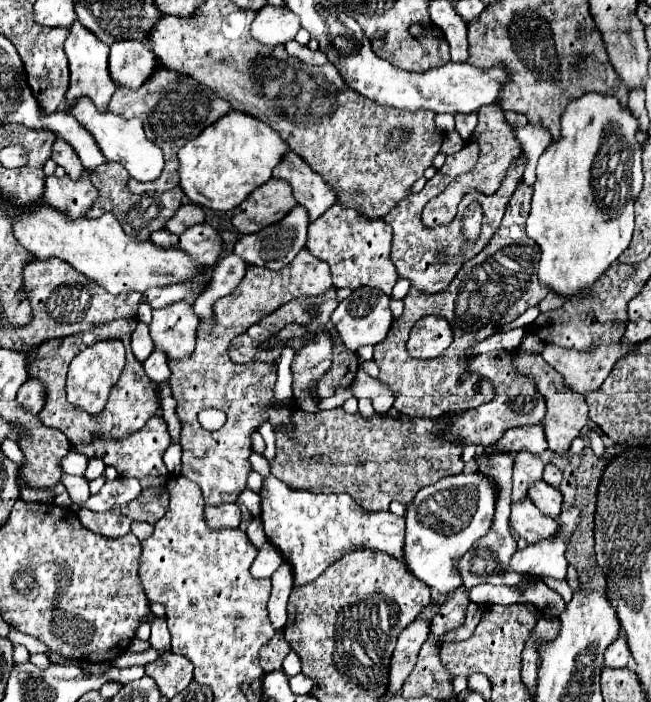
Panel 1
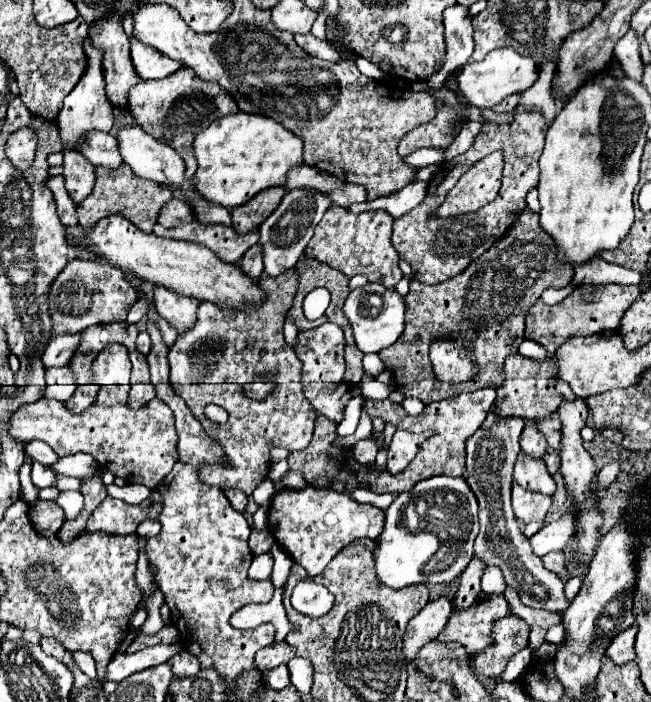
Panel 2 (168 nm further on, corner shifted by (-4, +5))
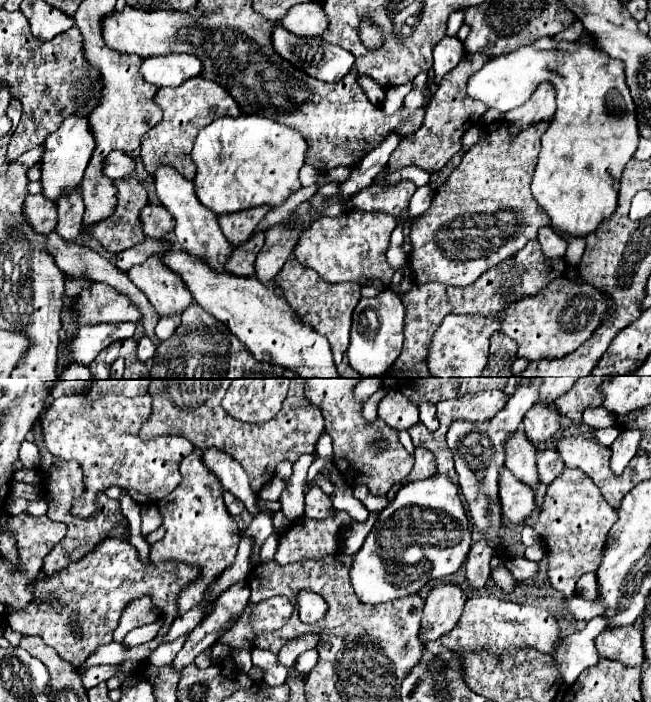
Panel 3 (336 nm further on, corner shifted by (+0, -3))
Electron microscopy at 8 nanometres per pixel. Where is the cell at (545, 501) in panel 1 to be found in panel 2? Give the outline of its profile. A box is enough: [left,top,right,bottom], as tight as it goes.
[514,452,556,496]

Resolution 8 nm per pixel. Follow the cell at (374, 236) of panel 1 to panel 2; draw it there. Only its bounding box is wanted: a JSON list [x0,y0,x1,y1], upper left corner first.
[304,206,402,288]

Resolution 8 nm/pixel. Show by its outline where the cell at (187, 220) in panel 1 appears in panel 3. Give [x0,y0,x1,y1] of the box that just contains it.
[142,204,174,238]

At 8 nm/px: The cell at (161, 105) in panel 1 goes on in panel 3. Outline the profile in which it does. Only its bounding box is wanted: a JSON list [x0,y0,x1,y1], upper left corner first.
[140,76,240,180]

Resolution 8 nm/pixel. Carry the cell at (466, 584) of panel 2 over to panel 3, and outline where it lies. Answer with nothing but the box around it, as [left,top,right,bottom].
[466,540,494,590]

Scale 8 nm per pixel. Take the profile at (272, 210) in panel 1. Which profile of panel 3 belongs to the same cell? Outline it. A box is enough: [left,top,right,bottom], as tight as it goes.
[218,206,270,246]

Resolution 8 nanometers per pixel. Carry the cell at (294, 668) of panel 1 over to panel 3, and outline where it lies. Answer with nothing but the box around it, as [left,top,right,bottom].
[296,648,318,676]

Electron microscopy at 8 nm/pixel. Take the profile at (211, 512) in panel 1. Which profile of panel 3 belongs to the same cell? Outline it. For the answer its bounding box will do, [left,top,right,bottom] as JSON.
[224,492,244,516]

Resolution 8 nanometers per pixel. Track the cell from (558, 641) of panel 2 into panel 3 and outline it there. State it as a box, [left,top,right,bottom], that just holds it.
[552,616,606,686]

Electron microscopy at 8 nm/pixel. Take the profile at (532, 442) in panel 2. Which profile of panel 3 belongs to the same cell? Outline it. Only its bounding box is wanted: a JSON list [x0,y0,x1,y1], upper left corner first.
[524,406,560,444]

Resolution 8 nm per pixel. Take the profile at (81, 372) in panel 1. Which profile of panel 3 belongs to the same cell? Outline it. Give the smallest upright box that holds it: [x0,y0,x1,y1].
[38,396,194,518]

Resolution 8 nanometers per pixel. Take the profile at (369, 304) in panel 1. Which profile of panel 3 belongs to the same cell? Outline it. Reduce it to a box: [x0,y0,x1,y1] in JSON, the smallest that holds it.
[348,288,406,376]

